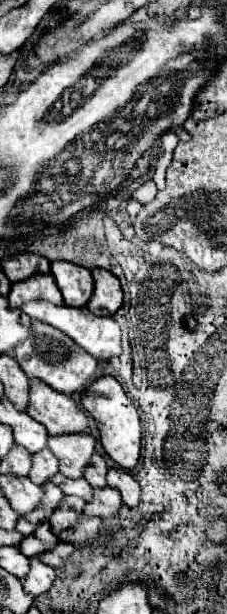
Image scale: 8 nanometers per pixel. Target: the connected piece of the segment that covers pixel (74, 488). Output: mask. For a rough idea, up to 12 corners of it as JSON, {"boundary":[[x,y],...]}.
{"boundary":[[54,476],[54,484],[64,494],[92,500],[92,486],[86,478],[70,480]]}

